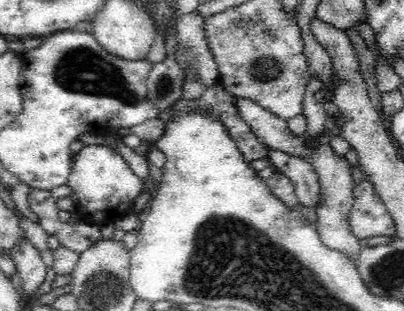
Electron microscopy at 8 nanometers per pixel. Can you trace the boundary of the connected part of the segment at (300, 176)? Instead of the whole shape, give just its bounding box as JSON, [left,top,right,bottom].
[267,148,320,209]

